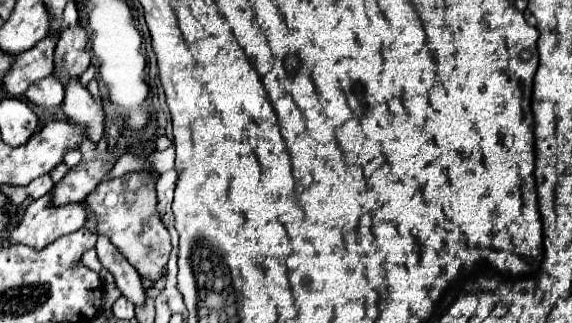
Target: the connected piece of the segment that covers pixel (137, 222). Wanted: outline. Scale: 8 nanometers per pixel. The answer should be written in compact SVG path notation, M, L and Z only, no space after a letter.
M149 171L125 173L123 177L101 181L97 189L89 193L85 203L97 217L97 235L109 237L143 279L157 281L163 277L171 253L171 237L157 211L155 179Z

